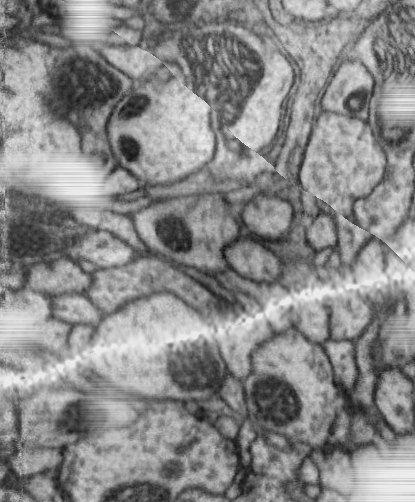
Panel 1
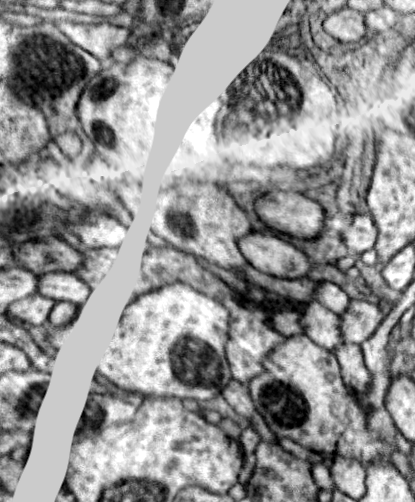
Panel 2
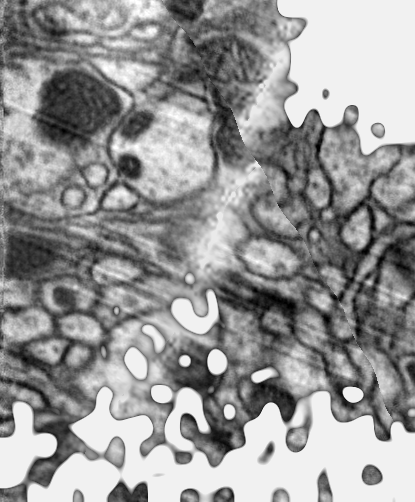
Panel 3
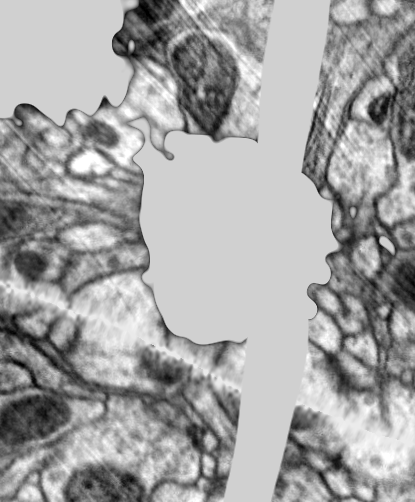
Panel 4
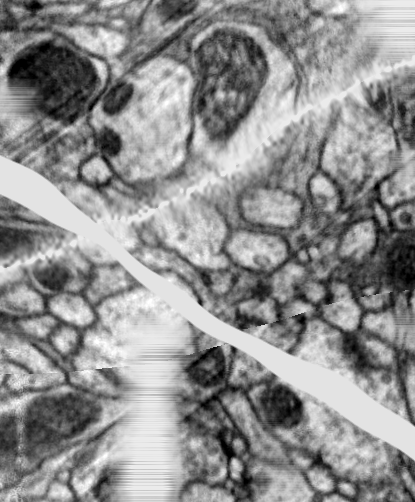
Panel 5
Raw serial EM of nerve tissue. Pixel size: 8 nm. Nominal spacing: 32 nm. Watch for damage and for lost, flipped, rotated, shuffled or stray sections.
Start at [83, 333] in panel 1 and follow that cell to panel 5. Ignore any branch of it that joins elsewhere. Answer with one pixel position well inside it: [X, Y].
[68, 340]

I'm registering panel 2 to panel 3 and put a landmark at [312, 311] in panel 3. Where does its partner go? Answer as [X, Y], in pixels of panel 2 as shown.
[327, 314]

